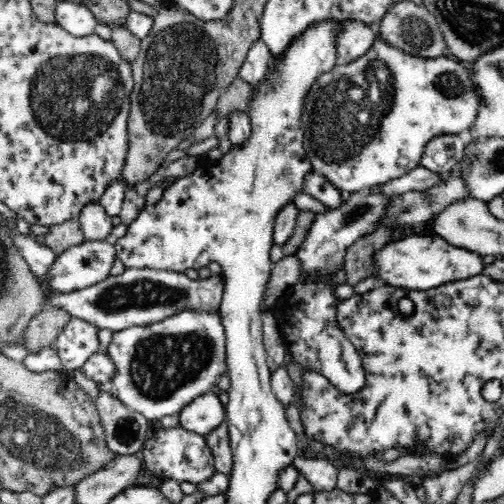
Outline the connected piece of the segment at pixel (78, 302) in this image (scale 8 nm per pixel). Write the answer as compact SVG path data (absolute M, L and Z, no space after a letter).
M126 268L119 276L110 276L94 286L70 293L49 292L48 307L62 307L98 329L120 332L130 326L146 326L172 318L178 312L217 312L221 301L219 276L189 278L185 273Z

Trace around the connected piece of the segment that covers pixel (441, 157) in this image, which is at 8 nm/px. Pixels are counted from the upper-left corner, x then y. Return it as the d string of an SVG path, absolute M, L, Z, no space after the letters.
M458 135L436 136L424 147L419 166L441 175L452 171L462 158L464 147Z

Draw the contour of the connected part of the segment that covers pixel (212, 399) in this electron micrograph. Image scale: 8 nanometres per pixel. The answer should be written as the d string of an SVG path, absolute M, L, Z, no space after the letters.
M210 389L182 408L179 424L197 435L206 436L225 422L225 409L222 400Z

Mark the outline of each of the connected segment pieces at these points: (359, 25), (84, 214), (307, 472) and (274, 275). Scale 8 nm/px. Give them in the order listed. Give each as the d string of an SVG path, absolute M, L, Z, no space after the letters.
M348 20L348 24L339 33L338 56L343 64L352 64L364 53L368 53L376 42L376 34L368 24L356 20Z
M96 202L96 204L88 204L82 208L78 221L86 241L94 240L111 240L114 224L112 217L106 214L105 208Z
M294 456L292 465L307 477L307 480L318 490L332 490L336 487L338 470L327 460L302 459Z
M296 254L284 257L272 265L263 294L263 304L268 310L274 307L275 300L285 294L289 286L297 279L300 265L295 256Z

